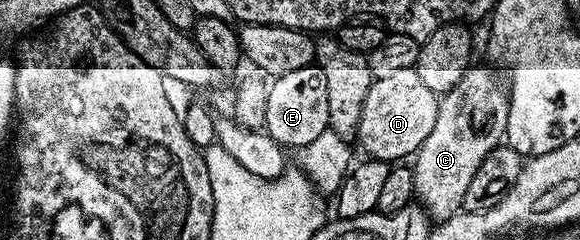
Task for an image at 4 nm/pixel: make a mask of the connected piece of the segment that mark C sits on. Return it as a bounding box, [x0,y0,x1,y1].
[411,67,508,221]

